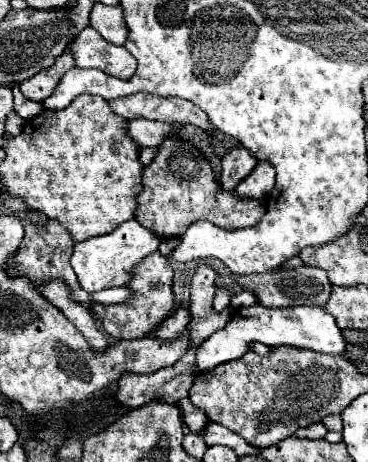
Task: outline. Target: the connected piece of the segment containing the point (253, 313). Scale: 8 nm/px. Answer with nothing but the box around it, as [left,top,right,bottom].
[196,306,346,370]

